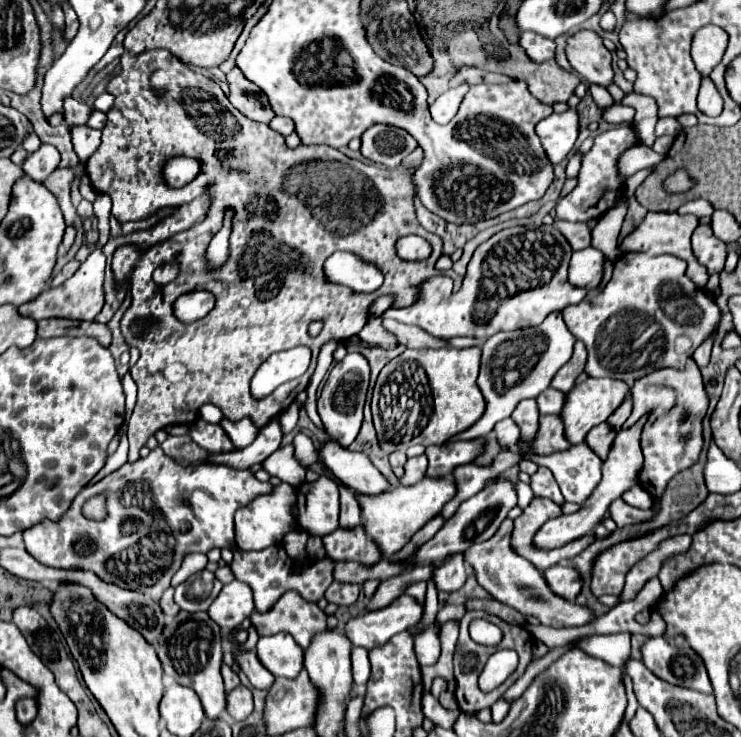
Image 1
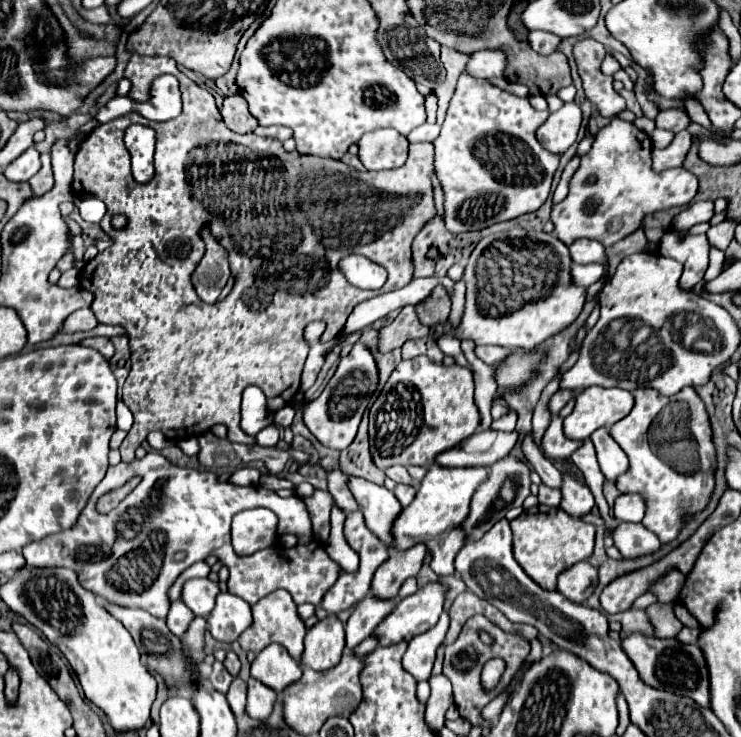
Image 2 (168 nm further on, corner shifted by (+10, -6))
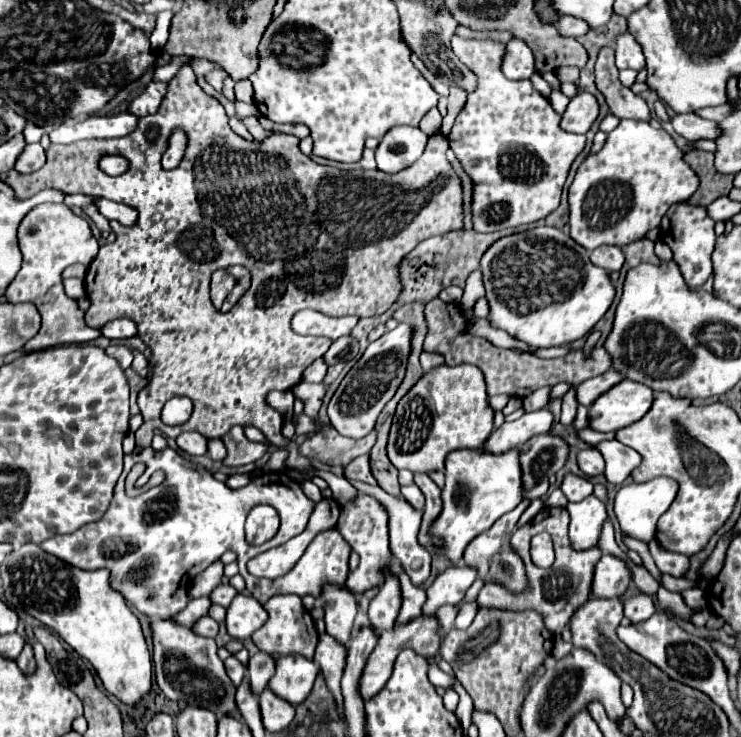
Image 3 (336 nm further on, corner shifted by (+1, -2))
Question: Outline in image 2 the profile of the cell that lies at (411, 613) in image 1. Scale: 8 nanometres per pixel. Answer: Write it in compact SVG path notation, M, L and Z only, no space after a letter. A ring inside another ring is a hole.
M427 583L417 589L417 593L401 599L391 615L383 619L383 623L375 629L381 645L395 645L401 641L411 641L415 635L431 629L445 603L449 587L443 583Z

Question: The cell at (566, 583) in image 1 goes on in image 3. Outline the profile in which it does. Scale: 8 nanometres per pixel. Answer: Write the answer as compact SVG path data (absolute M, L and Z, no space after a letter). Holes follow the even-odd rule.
M604 553L594 567L594 581L590 591L594 597L600 597L600 599L620 597L630 585L630 581L632 581L630 571L624 565L624 561Z

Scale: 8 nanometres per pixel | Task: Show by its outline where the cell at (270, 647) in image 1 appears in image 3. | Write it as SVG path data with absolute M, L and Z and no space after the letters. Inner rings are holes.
M290 653L286 657L276 657L276 673L272 675L268 687L278 697L298 705L310 693L316 675L318 667L314 661L302 657L300 653Z

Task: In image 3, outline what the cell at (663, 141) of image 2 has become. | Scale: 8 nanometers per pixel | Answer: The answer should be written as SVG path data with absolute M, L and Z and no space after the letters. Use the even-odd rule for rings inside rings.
M684 113L676 115L672 119L672 127L678 135L682 135L688 141L696 139L716 139L720 135L720 129L714 121L704 121L694 113Z

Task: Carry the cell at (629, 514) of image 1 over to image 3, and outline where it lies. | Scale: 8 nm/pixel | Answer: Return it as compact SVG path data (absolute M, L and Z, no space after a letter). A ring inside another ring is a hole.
M658 539L650 541L648 549L650 549L652 557L654 557L656 567L662 573L668 573L672 577L682 577L686 573L686 569L688 569L688 557L686 555L670 553L668 549L662 549L662 545L658 545Z

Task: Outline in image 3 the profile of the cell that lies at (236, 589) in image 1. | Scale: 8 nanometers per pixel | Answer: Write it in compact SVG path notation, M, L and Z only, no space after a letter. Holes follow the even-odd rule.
M238 593L226 611L226 629L234 639L248 639L268 619L266 609L250 595Z

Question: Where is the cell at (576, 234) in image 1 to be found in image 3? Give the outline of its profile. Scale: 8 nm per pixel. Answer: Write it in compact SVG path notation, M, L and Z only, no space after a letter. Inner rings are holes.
M600 245L590 253L590 261L606 271L620 271L624 263L624 253L616 245Z

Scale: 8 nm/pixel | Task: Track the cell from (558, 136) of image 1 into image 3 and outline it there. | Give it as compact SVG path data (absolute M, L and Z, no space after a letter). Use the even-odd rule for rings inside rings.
M578 93L574 99L570 99L564 115L562 115L562 129L568 133L586 135L590 125L598 117L598 101L590 93Z

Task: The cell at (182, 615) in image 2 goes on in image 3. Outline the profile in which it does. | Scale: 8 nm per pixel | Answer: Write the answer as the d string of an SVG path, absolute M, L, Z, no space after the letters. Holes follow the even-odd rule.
M209 616L200 618L192 628L198 635L215 638L219 631L219 624Z

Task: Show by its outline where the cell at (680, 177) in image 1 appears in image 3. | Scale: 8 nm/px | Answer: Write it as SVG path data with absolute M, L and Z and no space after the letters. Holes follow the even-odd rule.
M622 119L620 125L608 135L604 147L588 155L584 163L578 167L578 173L568 191L570 203L570 237L586 247L588 251L596 249L598 245L626 245L632 241L642 239L650 229L658 227L670 205L686 201L690 195L696 193L700 181L698 175L690 169L688 163L682 159L682 149L676 147L674 139L664 129L654 129L646 121L630 121Z

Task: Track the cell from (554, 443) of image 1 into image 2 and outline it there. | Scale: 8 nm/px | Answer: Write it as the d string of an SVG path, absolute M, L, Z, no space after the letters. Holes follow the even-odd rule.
M553 415L551 425L547 427L545 437L543 437L543 447L545 447L545 451L547 451L551 457L565 459L565 457L569 457L575 449L579 449L581 445L583 445L583 441L573 441L573 439L569 439L569 437L565 437L565 433L563 433L563 419L561 419L559 415Z

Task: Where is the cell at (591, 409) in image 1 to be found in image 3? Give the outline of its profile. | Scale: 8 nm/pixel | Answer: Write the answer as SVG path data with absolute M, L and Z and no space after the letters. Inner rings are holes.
M620 381L614 389L608 389L588 409L590 429L616 431L638 421L652 405L654 393L636 381Z

